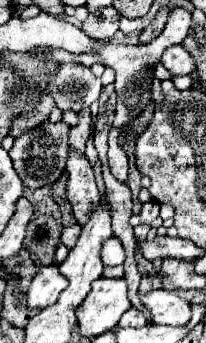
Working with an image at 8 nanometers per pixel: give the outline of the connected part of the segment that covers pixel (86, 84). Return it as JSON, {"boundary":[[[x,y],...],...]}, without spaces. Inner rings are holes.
{"boundary":[[[60,64],[60,66],[58,66],[58,72],[56,72],[56,76],[54,76],[54,80],[48,82],[48,88],[46,88],[46,90],[50,92],[50,96],[54,98],[54,102],[58,104],[60,110],[70,108],[70,110],[78,112],[80,108],[90,106],[92,102],[98,100],[100,88],[102,88],[100,78],[96,78],[96,76],[90,72],[88,66],[82,66],[82,64]]]}

